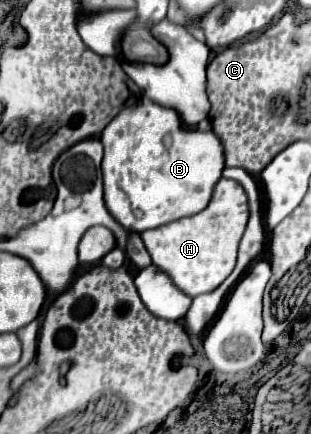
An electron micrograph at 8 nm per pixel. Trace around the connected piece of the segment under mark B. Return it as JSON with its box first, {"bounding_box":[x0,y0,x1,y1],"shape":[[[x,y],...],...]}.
{"bounding_box":[100,99,224,231],"shape":[[[150,99],[122,109],[102,131],[100,141],[104,145],[102,177],[104,177],[104,201],[110,215],[130,231],[146,231],[166,225],[174,219],[200,213],[212,199],[216,183],[224,171],[224,147],[214,131],[200,131],[182,127],[178,113],[160,107]]]}

